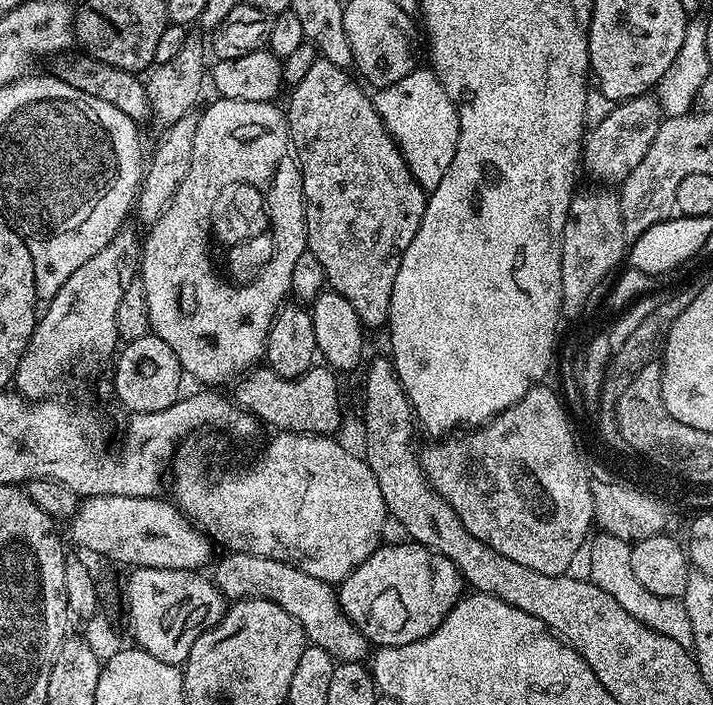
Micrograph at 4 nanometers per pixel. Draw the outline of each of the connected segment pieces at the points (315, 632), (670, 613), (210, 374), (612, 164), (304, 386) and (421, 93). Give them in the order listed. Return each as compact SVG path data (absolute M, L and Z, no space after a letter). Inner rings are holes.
M229 551L223 555L220 561L217 559L211 565L210 579L225 601L269 600L282 606L282 610L286 610L286 614L290 614L290 618L302 626L305 641L326 650L337 661L360 662L369 655L367 638L348 621L340 609L340 597L333 585L306 574L306 570L298 570L294 565L278 562L274 558Z
M600 532L591 537L586 548L586 556L587 552L587 579L602 590L606 590L606 594L610 594L610 598L614 598L614 602L618 602L618 606L622 606L622 610L626 610L626 614L634 614L634 618L638 618L638 622L650 626L658 634L666 634L666 638L674 638L674 642L685 646L691 645L690 616L686 614L683 603L670 596L650 594L650 590L646 590L646 586L642 586L642 582L638 582L638 577L634 575L634 566L630 563L632 544L629 541L614 538L614 534L609 532Z
M213 99L213 104L205 112L199 113L198 130L194 130L194 150L190 158L190 170L186 178L178 186L174 198L166 206L166 210L147 229L148 237L142 240L138 282L133 282L126 294L122 294L122 302L118 302L116 325L120 340L127 342L134 338L142 338L151 331L178 358L181 369L188 372L204 386L220 386L243 377L263 357L264 343L276 312L285 303L291 293L290 277L294 274L294 265L298 258L308 251L306 238L306 214L304 213L304 191L300 177L300 165L295 155L290 154L288 138L288 122L283 111L280 112L272 102L242 102L241 100ZM244 180L260 186L264 190L266 200L270 200L274 232L278 232L278 250L272 266L262 274L262 278L246 288L244 292L228 290L220 280L216 282L210 274L208 260L204 260L206 250L206 224L208 212L216 198L216 194L224 188L224 182Z
M655 95L633 96L630 100L617 103L598 126L587 129L582 149L583 171L585 168L596 179L593 181L608 186L623 182L646 156L646 150L650 148L661 123L662 113Z
M256 366L243 378L235 381L234 400L239 407L251 412L257 421L264 423L265 420L270 427L276 428L272 430L298 432L310 436L327 436L335 433L335 428L340 424L340 386L336 380L338 380L337 373L327 366L313 366L292 380L274 374L267 366Z
M415 68L398 82L377 89L371 97L412 176L425 190L436 188L453 161L460 129L457 108L441 86L436 73L430 68Z

